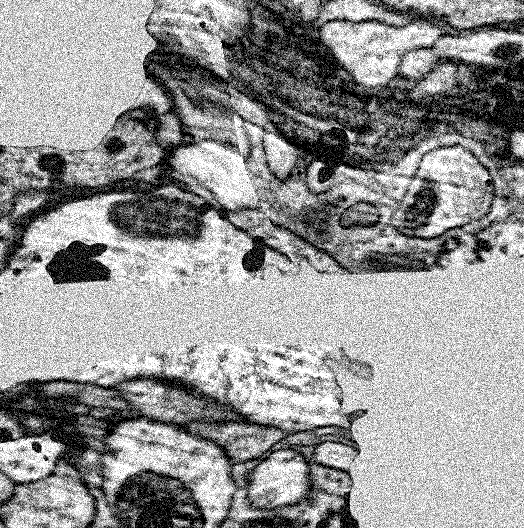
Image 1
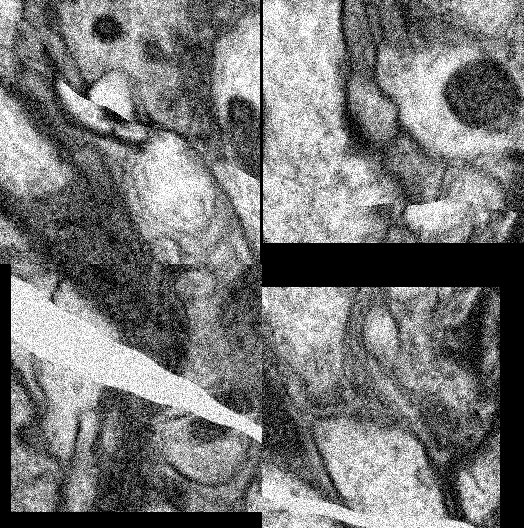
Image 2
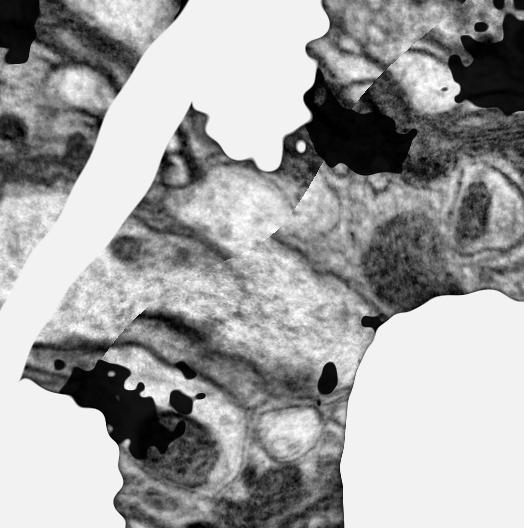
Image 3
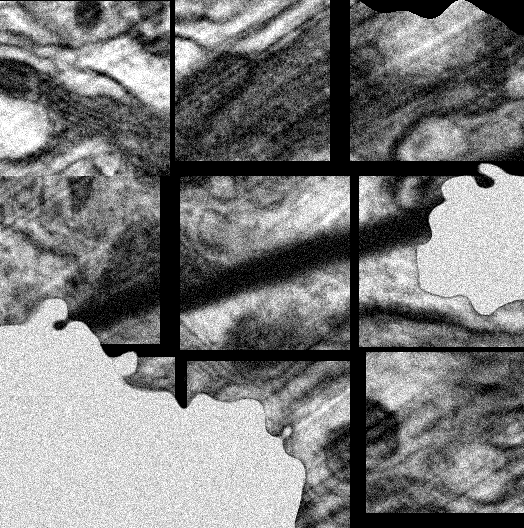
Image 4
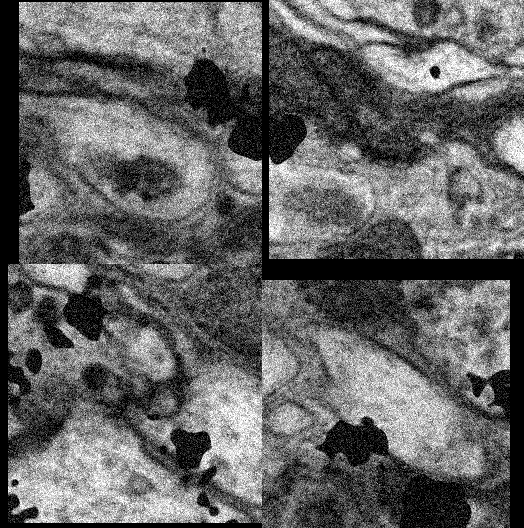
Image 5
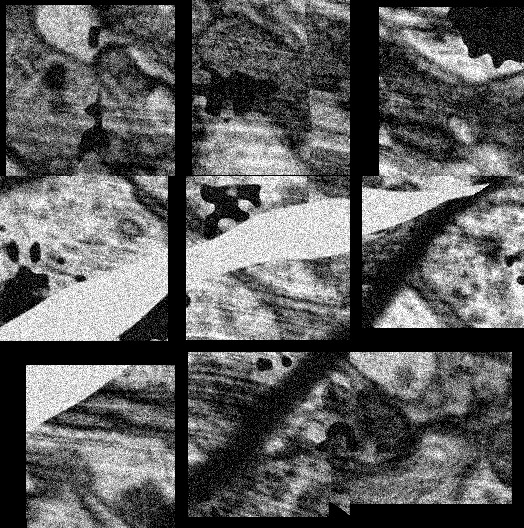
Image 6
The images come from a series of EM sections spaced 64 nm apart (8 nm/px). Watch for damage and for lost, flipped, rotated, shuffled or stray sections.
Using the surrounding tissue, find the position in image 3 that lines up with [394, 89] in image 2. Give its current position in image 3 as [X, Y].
[150, 361]

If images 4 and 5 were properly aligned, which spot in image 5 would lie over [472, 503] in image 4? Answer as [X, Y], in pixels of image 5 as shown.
[37, 228]

